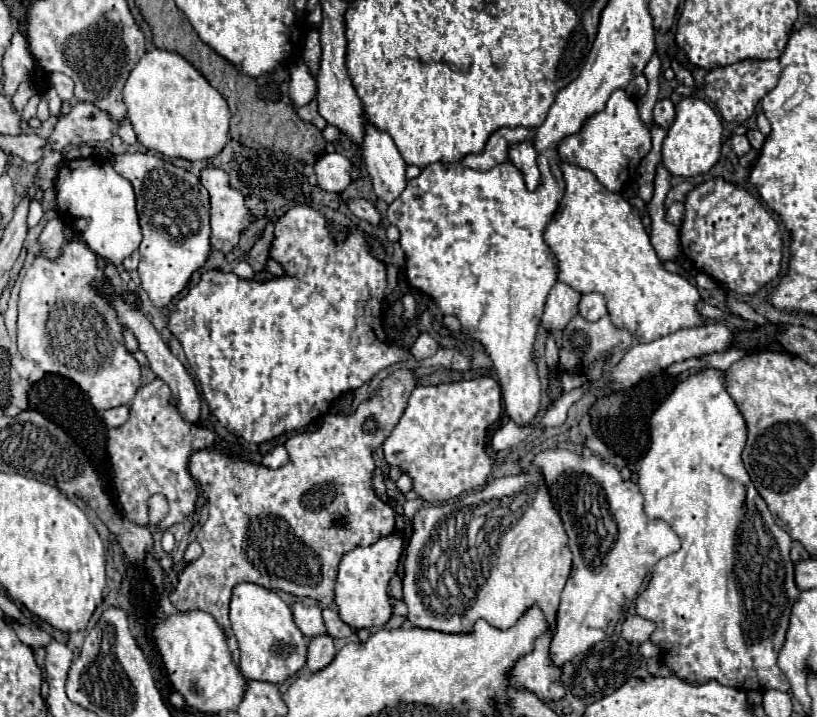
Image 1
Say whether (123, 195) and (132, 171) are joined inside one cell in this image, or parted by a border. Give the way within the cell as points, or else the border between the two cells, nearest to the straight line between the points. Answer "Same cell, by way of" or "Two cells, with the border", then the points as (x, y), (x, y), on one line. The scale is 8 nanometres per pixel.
Two cells, with the border (111, 159), (113, 169), (131, 183), (136, 195), (136, 208), (143, 234), (138, 251)

